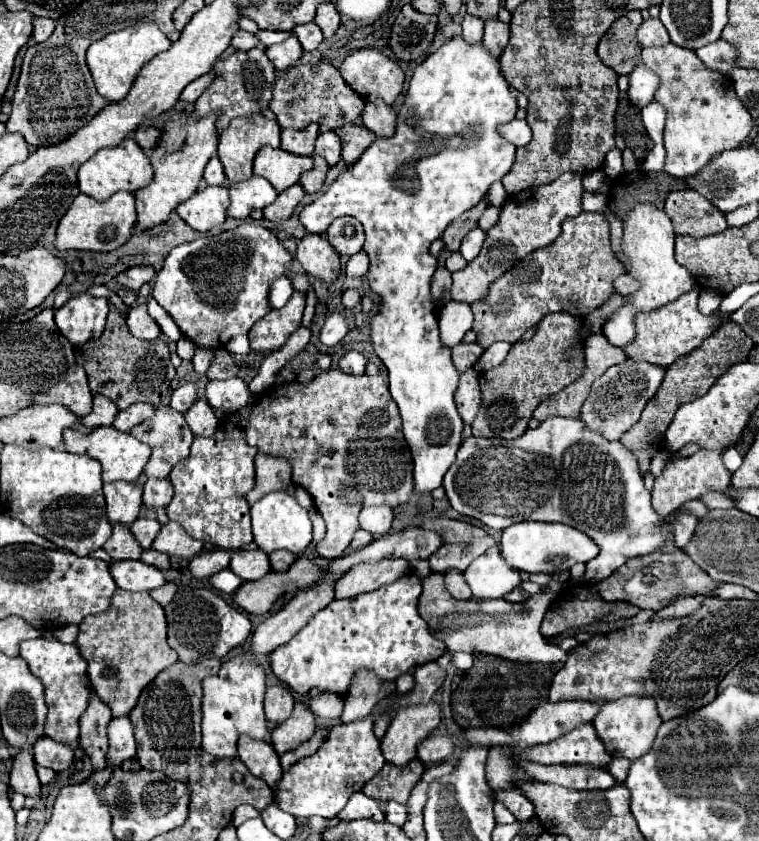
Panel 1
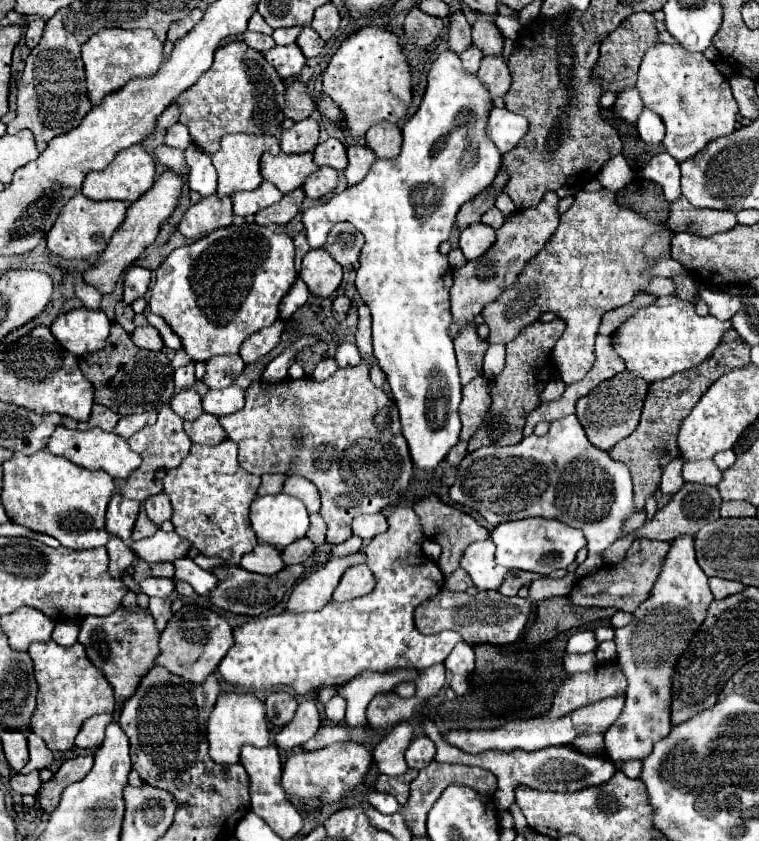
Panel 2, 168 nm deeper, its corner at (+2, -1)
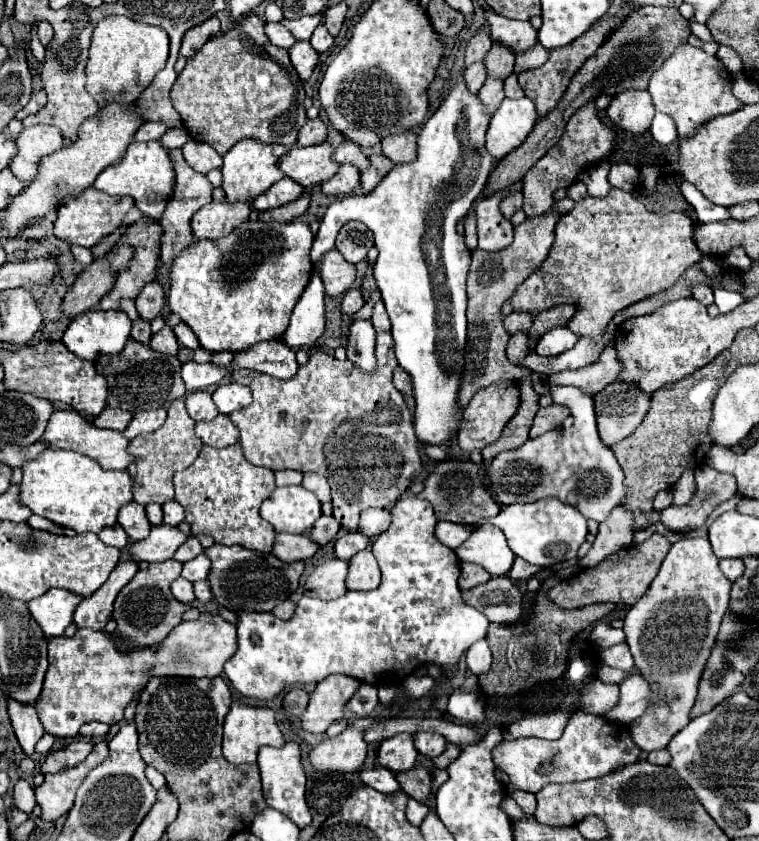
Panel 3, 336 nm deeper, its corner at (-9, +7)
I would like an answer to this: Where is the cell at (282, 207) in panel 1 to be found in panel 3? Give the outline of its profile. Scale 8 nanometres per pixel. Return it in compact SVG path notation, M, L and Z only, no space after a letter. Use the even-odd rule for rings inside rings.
M305 192L301 198L297 198L291 204L283 204L279 208L261 212L259 214L259 220L263 220L263 222L269 222L269 220L275 220L275 222L291 222L291 220L299 218L309 208L309 200L311 200L311 196Z

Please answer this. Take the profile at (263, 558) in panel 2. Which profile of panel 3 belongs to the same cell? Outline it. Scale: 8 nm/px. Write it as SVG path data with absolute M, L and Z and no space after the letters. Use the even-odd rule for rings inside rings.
M277 534L273 554L279 556L283 562L295 562L295 560L307 560L317 552L319 544L311 540L309 534Z

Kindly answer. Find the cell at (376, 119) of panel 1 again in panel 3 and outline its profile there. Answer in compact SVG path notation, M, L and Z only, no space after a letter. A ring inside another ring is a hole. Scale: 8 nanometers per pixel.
M403 132L397 136L385 136L381 140L383 156L391 158L395 164L405 164L417 156L417 136L415 132Z

